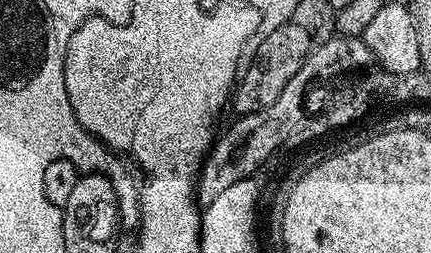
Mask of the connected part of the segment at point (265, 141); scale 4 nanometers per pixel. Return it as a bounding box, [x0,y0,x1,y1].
[195,34,373,208]

